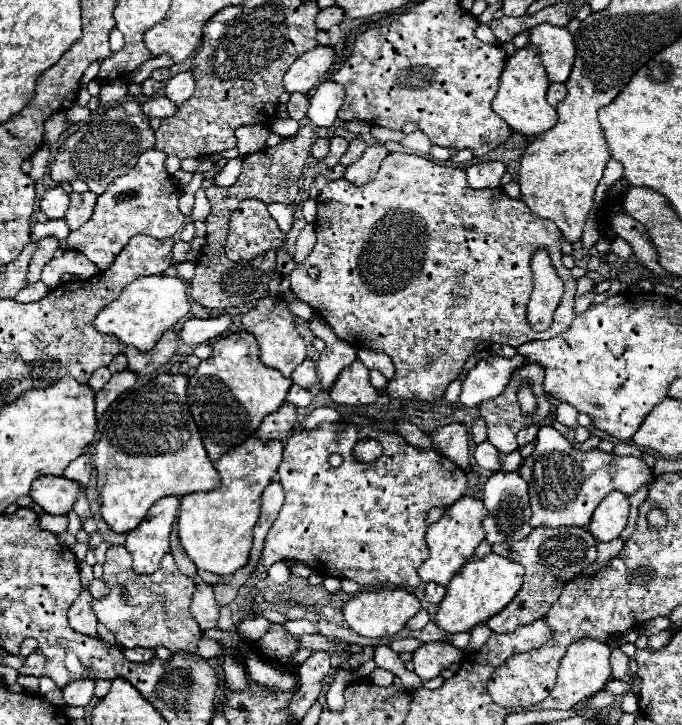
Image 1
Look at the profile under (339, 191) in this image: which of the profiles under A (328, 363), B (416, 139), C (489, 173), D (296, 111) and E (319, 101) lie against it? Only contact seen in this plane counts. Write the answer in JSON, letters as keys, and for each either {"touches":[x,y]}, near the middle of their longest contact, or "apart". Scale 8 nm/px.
{"A":{"touches":[336,334]},"B":{"touches":[419,154]},"C":{"touches":[478,188]},"D":"apart","E":"apart"}

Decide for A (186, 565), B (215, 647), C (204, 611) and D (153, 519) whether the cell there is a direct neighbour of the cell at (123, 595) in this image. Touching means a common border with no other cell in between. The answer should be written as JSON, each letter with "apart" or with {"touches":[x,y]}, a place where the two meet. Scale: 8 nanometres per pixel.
{"A":{"touches":[178,567]},"B":{"touches":[197,642]},"C":{"touches":[191,612]},"D":{"touches":[142,573]}}

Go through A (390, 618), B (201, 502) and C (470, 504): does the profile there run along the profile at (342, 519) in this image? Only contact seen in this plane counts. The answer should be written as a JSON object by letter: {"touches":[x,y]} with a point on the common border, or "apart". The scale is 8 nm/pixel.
{"A":{"touches":[385,586]},"B":{"touches":[281,459]},"C":{"touches":[428,555]}}

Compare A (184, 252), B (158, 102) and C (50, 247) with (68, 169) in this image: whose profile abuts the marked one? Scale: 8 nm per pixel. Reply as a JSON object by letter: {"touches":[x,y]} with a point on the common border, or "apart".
{"A":"apart","B":{"touches":[143,112]},"C":"apart"}

